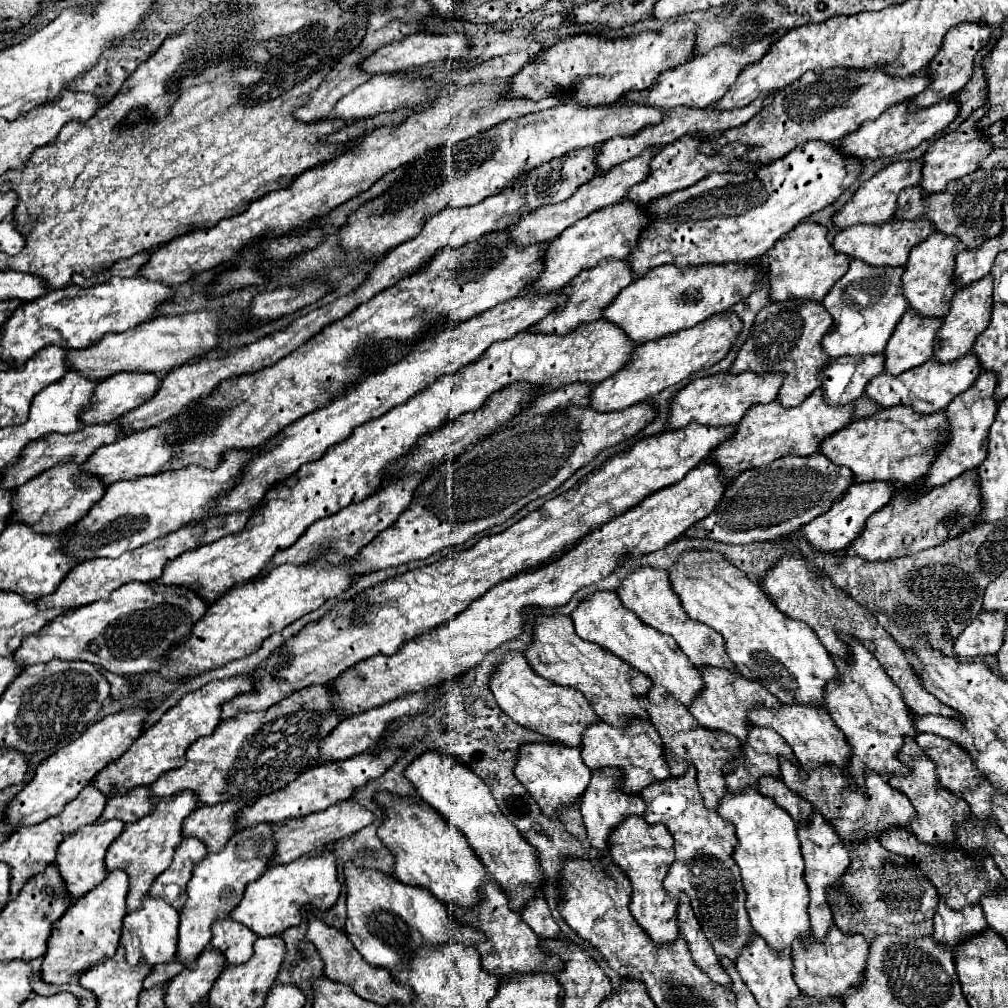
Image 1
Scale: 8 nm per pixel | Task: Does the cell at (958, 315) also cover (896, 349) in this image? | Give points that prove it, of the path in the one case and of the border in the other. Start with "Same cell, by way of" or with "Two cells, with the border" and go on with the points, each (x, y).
Two cells, with the border (934, 359), (936, 335), (939, 331), (939, 328), (941, 328), (941, 326), (943, 325), (942, 318)

